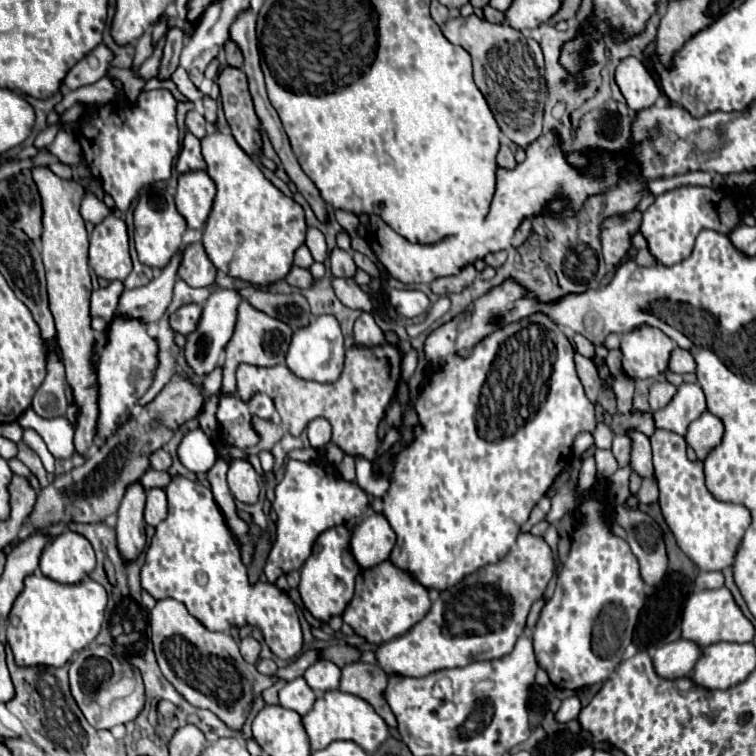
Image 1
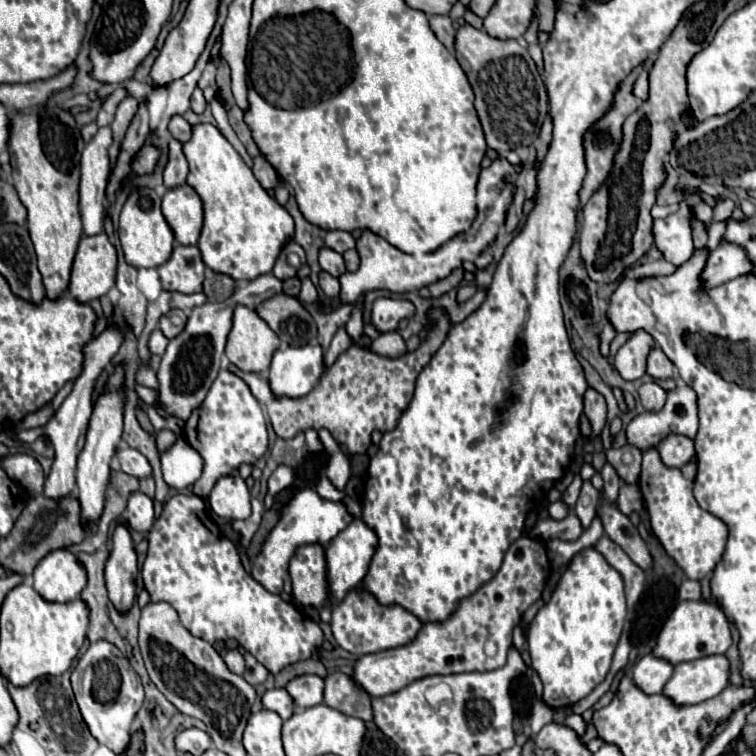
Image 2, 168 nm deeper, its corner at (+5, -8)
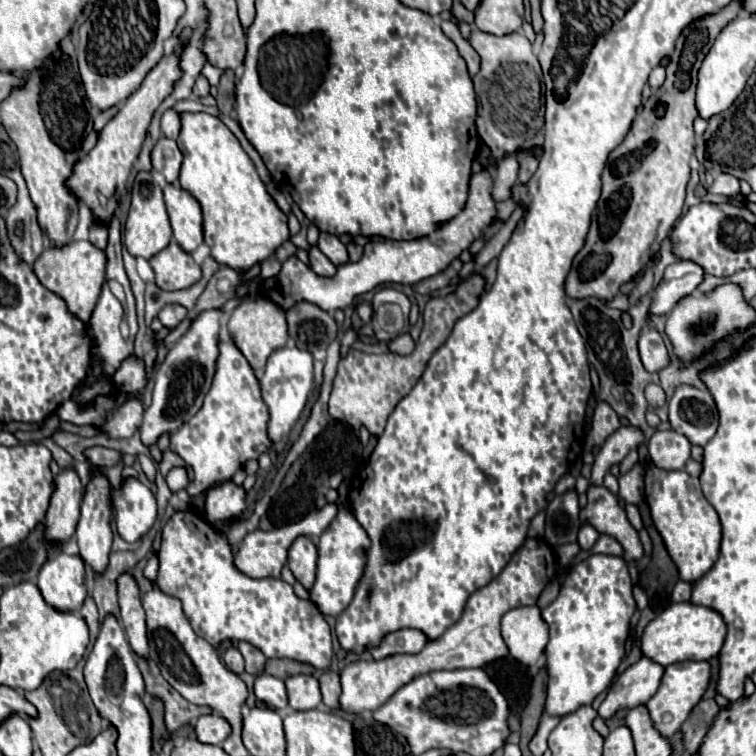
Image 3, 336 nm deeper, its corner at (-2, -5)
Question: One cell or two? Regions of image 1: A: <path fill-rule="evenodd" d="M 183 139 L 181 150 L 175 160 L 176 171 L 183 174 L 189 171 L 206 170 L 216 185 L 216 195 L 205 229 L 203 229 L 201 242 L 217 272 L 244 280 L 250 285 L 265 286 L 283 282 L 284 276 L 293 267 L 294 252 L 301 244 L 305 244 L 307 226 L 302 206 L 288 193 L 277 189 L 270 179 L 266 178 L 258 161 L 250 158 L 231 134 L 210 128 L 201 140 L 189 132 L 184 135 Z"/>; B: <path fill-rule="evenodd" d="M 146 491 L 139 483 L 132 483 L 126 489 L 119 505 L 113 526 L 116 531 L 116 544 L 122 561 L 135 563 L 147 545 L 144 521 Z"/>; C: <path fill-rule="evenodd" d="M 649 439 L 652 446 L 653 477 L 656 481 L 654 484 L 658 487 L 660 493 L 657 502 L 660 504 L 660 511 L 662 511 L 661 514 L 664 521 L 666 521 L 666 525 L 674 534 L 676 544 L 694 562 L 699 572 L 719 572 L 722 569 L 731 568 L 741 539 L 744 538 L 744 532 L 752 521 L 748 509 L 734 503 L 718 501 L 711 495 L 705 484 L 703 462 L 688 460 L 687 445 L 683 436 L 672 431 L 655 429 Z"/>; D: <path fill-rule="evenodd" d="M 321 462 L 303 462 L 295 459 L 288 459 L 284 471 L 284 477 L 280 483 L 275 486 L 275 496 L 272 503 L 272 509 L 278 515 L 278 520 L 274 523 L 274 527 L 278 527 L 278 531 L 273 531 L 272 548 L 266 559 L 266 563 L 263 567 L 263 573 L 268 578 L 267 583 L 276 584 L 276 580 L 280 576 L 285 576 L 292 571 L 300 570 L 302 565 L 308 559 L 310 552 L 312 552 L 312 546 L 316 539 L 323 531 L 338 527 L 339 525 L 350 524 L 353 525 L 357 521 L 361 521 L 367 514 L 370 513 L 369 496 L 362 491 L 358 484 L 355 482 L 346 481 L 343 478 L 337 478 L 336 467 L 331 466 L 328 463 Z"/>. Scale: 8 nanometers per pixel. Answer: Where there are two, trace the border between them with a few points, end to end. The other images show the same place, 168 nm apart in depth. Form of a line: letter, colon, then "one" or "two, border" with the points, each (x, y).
A: two, border (201, 140), (200, 151), (205, 169)
B: one
C: one
D: one

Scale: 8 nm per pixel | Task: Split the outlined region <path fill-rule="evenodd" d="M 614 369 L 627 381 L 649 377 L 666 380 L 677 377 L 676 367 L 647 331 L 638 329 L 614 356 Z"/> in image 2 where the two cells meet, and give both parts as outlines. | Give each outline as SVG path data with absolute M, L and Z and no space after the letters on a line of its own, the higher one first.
M638 329L614 356L614 369L627 381L647 377L647 359L651 348L657 346L647 331Z
M658 345L651 348L647 359L647 377L649 379L655 378L657 380L666 380L677 377L676 367L671 359L668 359L665 352L661 350Z

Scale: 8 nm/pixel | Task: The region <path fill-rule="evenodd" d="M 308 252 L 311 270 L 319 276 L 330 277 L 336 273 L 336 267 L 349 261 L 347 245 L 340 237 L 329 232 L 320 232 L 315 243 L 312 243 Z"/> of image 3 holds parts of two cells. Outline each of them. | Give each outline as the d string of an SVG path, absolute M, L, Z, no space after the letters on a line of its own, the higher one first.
M320 232L320 236L315 244L318 245L319 250L328 257L328 260L330 260L334 266L344 265L349 261L347 245L343 244L340 237L330 234L329 232Z
M312 243L311 247L309 248L308 252L308 260L310 263L311 270L318 274L319 276L330 277L334 276L336 273L336 267L328 257L324 255L324 253L319 250L318 245Z

